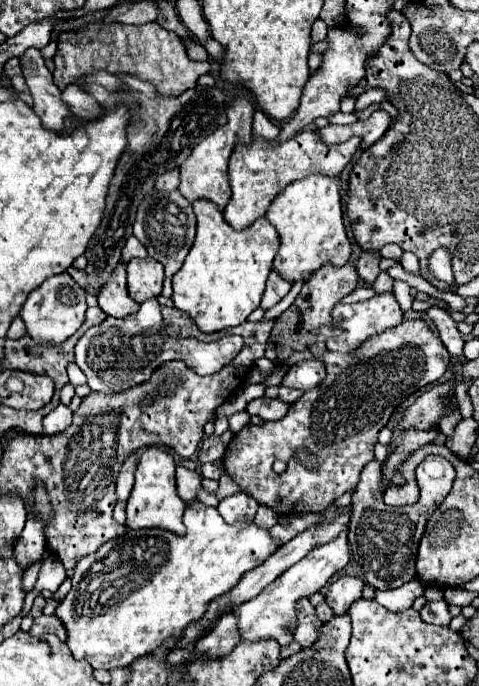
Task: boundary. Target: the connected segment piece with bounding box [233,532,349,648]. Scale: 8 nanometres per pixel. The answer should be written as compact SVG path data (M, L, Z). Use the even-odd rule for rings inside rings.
M343 532L339 538L335 538L329 544L313 548L301 562L293 564L281 578L265 586L261 594L251 598L249 602L243 602L233 610L237 618L237 630L241 634L241 640L247 642L259 642L259 640L277 640L279 648L287 648L293 640L293 630L297 628L297 602L301 598L309 598L315 592L321 592L321 588L331 580L333 574L343 570L349 562L349 546L347 546L347 532Z

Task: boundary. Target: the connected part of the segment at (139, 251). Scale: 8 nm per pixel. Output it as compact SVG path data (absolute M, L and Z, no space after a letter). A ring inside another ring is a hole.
M131 236L129 240L127 240L127 244L125 244L125 248L123 248L123 252L121 252L121 260L131 260L131 258L145 258L147 256L147 250L145 250L145 246L135 238L135 236Z

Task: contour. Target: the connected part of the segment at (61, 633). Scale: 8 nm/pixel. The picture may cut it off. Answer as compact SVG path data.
M39 616L39 618L35 618L35 622L33 622L33 626L31 626L31 630L29 630L33 636L39 636L39 634L55 634L55 636L59 636L63 642L65 642L65 638L67 638L67 634L65 634L65 628L61 628L61 622L57 620L57 618L53 618L53 616Z

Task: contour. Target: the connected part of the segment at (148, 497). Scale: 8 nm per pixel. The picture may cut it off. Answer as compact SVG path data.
M145 448L139 456L135 472L135 486L127 500L127 528L163 528L177 536L185 536L183 526L185 502L175 488L175 462L165 448Z

